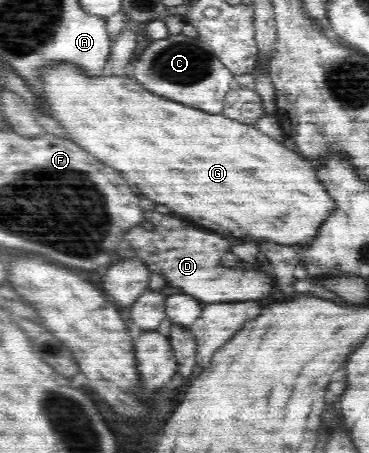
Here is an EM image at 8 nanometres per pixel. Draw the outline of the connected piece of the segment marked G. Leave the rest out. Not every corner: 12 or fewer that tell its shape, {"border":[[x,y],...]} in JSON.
{"border":[[42,69],[50,115],[175,215],[311,241],[335,207],[255,125]]}

